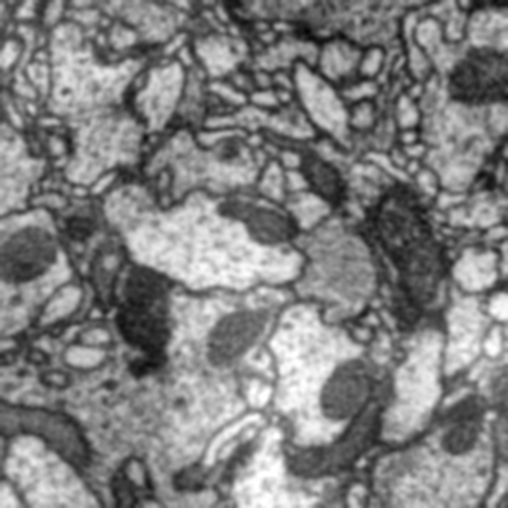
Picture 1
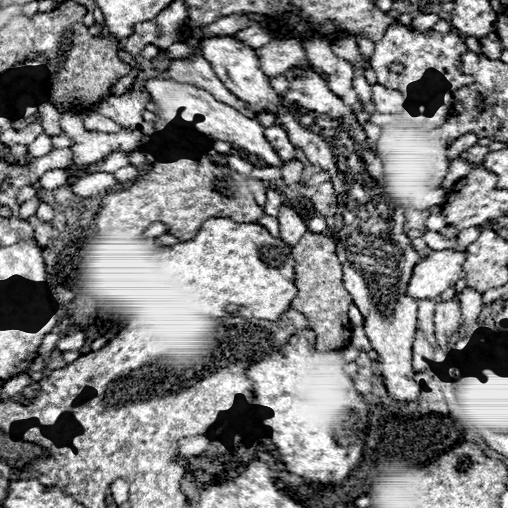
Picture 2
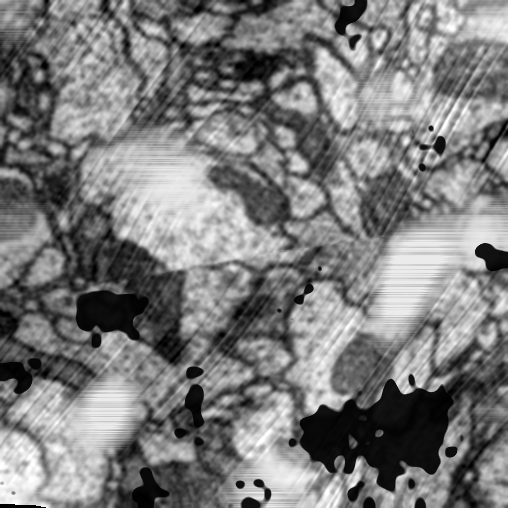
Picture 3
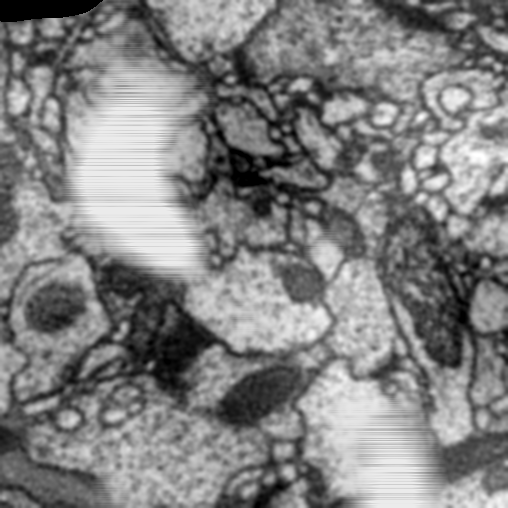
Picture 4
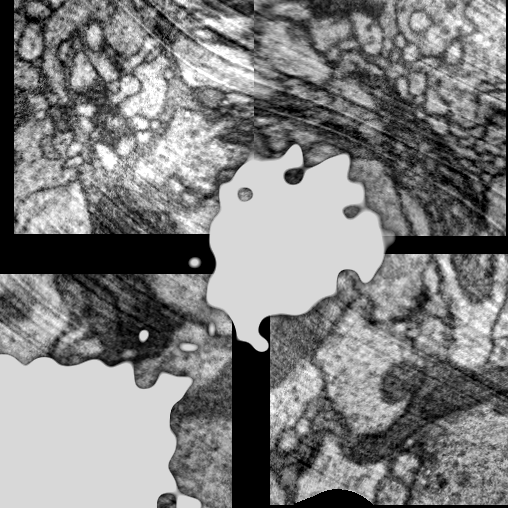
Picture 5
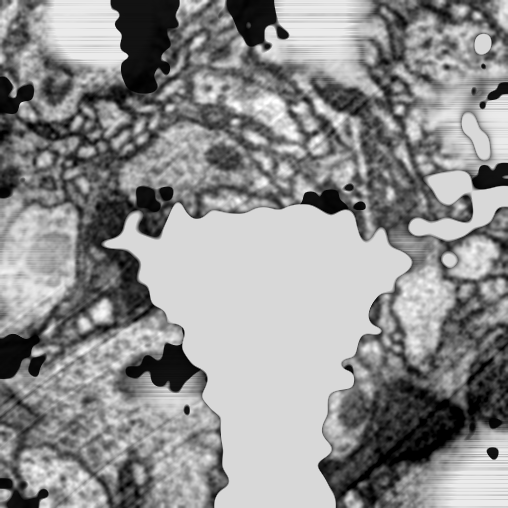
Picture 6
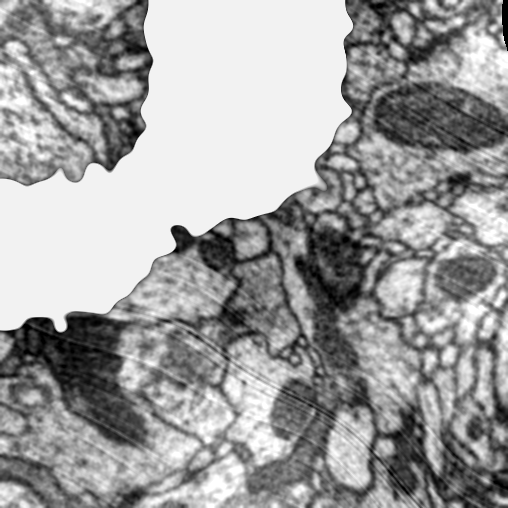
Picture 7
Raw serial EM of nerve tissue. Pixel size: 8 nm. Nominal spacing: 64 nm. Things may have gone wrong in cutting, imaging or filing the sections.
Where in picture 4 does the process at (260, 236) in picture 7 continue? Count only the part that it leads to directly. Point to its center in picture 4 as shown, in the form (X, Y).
(328, 256)

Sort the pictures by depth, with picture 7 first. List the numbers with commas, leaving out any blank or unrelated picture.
7, 3, 1, 4, 5, 2, 6

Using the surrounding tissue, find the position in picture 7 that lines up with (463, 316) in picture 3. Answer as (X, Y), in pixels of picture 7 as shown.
(392, 363)

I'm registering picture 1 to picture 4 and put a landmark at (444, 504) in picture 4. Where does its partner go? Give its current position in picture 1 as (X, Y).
(404, 463)

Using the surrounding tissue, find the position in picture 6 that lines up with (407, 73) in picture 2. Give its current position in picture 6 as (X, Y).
(438, 60)

